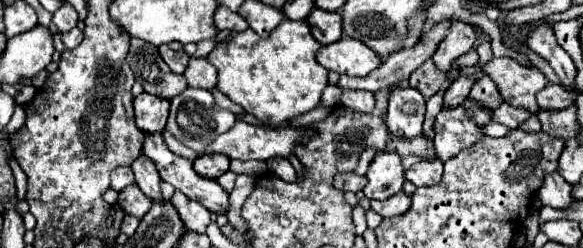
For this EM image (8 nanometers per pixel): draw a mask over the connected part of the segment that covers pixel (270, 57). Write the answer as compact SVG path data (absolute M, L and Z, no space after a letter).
M284 18L268 38L260 38L248 28L220 42L206 58L218 70L220 92L240 104L248 114L256 116L262 124L278 126L320 104L322 92L328 86L328 70L316 62L320 48L306 20Z

